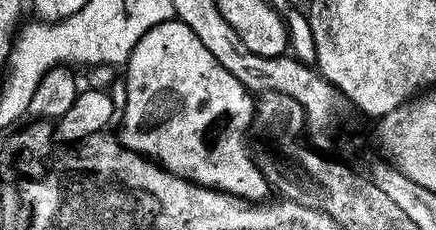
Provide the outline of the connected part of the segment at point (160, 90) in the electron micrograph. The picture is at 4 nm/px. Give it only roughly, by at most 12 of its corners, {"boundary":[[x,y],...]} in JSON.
{"boundary":[[183,21],[126,70],[125,144],[261,202],[254,101]]}

